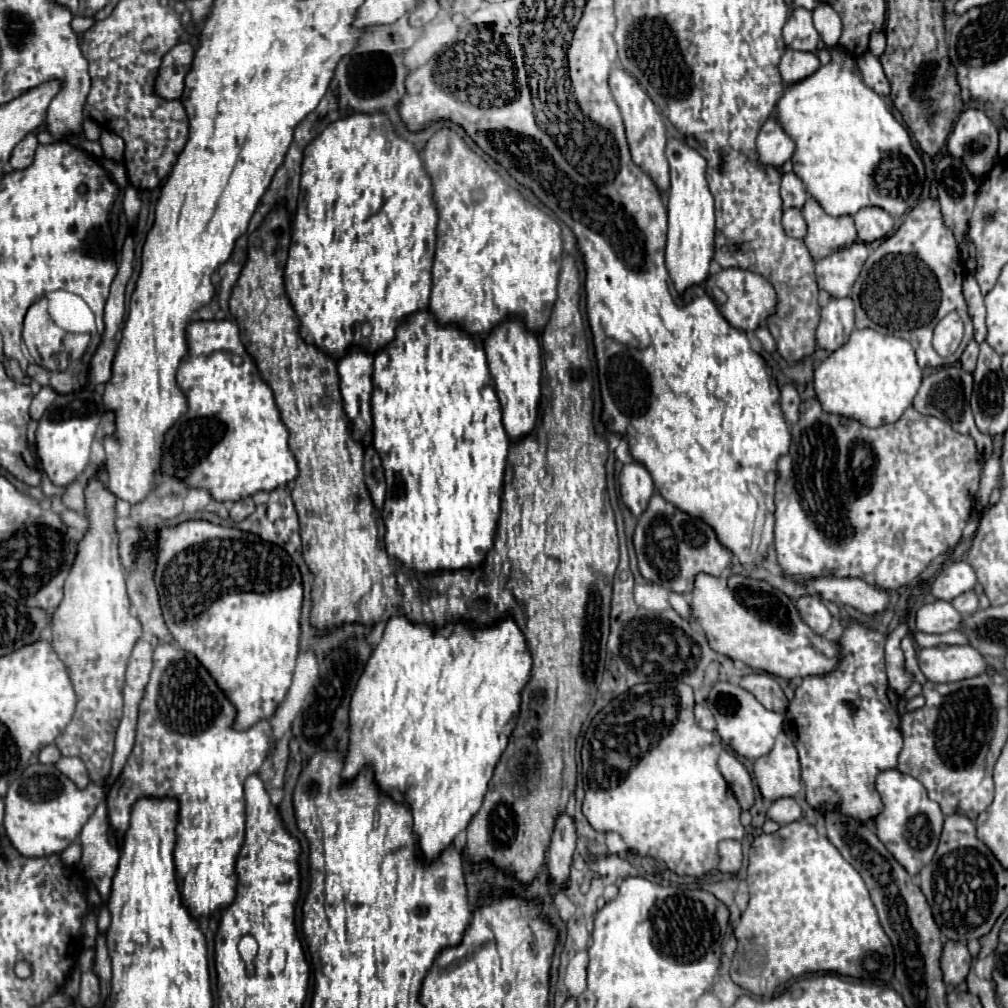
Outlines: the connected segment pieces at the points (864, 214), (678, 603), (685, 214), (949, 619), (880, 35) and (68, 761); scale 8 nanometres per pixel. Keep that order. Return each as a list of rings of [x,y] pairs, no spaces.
[[[868,206],[868,208],[860,208],[856,212],[854,224],[858,230],[858,238],[866,244],[872,244],[874,240],[884,238],[892,230],[894,218],[878,206]]]
[[[672,592],[672,594],[670,594],[670,604],[672,604],[672,608],[674,608],[682,618],[690,618],[690,600],[688,600],[684,594]]]
[[[670,138],[666,158],[670,162],[666,268],[676,290],[684,292],[692,284],[702,284],[710,274],[708,268],[714,252],[714,198],[706,182],[706,160],[694,148],[684,140]]]
[[[930,602],[922,604],[916,610],[916,630],[924,634],[942,634],[948,630],[956,630],[962,624],[962,614],[954,610],[950,602]]]
[[[884,30],[882,32],[872,32],[870,34],[870,52],[874,56],[880,56],[884,52],[884,48],[886,48],[886,34],[884,34]]]
[[[62,756],[56,762],[56,768],[66,774],[78,788],[86,788],[90,782],[90,776],[86,772],[86,766],[82,764],[82,760],[78,760],[76,756]]]

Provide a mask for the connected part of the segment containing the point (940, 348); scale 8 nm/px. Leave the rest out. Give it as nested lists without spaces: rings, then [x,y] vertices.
[[[956,312],[946,314],[934,328],[934,340],[932,340],[934,350],[940,356],[954,354],[962,340],[962,332],[964,332],[964,326],[962,326],[960,316]]]

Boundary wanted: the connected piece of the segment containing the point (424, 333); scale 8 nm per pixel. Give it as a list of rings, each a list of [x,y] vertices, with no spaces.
[[[422,310],[414,316],[410,316],[396,332],[396,338],[374,356],[374,394],[372,394],[372,416],[374,416],[374,448],[380,454],[384,478],[386,478],[386,502],[382,510],[382,520],[386,526],[384,544],[386,554],[400,562],[406,568],[412,568],[416,572],[432,574],[432,572],[444,572],[444,570],[476,570],[484,566],[486,554],[494,546],[496,536],[496,524],[500,516],[500,498],[502,498],[502,484],[504,484],[504,468],[508,460],[510,440],[506,436],[506,430],[502,426],[502,408],[498,402],[498,396],[494,392],[494,382],[488,370],[486,354],[480,342],[476,342],[472,336],[462,332],[460,328],[442,328],[430,310]]]

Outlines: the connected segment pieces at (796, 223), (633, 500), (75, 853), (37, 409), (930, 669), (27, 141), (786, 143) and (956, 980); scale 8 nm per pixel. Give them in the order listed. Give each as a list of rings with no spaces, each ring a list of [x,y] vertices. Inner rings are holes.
[[[788,208],[784,210],[782,216],[782,226],[788,236],[792,238],[804,238],[806,236],[806,222],[802,218],[802,212],[798,208]]]
[[[630,462],[622,468],[618,480],[620,480],[622,502],[638,518],[646,510],[648,500],[654,494],[654,482],[652,482],[648,470],[638,462]]]
[[[78,842],[70,844],[70,846],[60,854],[60,858],[62,858],[62,862],[64,862],[66,866],[78,864],[78,862],[80,862],[80,856],[82,856],[82,846],[80,846]]]
[[[44,386],[32,400],[32,406],[30,406],[30,418],[32,420],[40,420],[40,416],[44,414],[44,410],[54,402],[56,398],[56,392],[50,388],[50,386]]]
[[[970,646],[922,648],[918,652],[918,666],[930,682],[958,682],[988,668],[984,656]]]
[[[30,132],[24,140],[20,140],[16,146],[14,146],[14,152],[10,156],[10,166],[14,170],[24,170],[32,164],[34,160],[34,152],[36,152],[36,146],[38,146],[38,140],[36,140],[36,134]]]
[[[770,118],[758,132],[756,152],[762,164],[780,168],[786,160],[790,160],[794,152],[794,142],[784,134],[780,124],[774,118]]]
[[[948,940],[944,944],[944,952],[942,952],[942,958],[940,958],[944,984],[958,986],[960,982],[964,982],[968,972],[970,972],[970,966],[972,966],[972,958],[970,958],[966,944]]]

